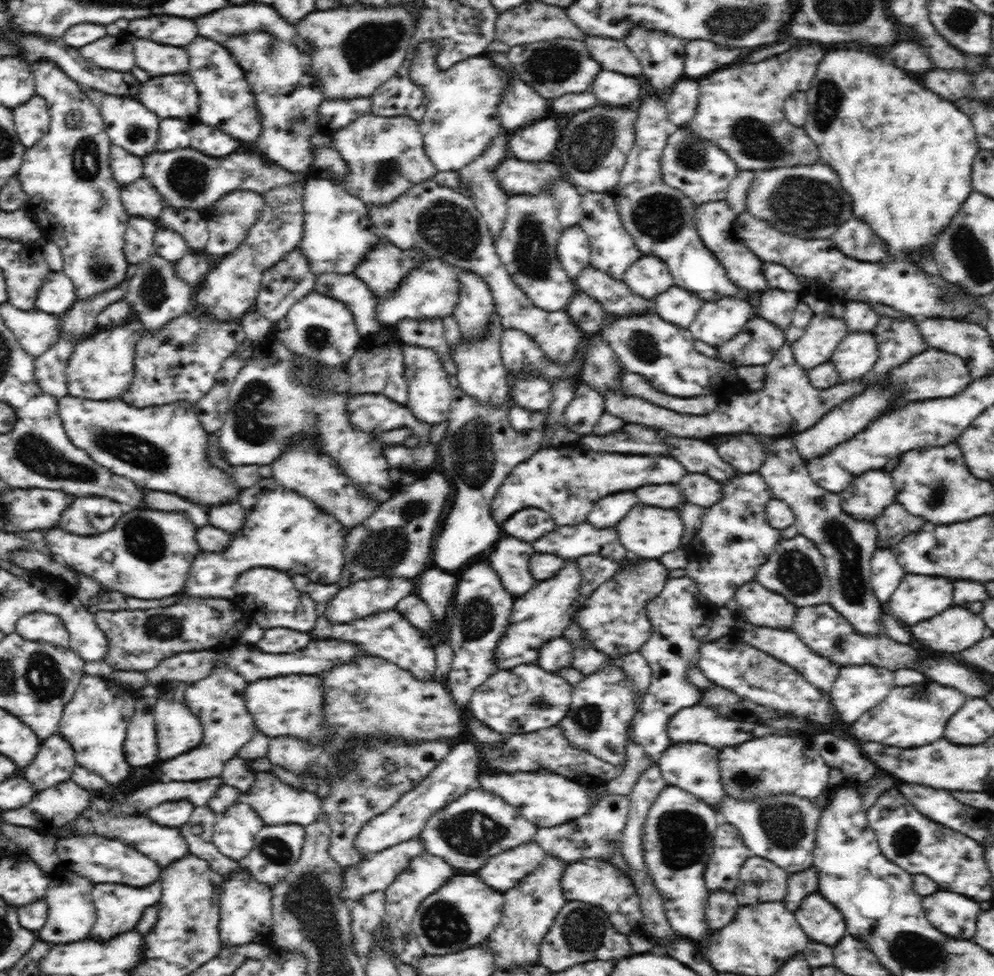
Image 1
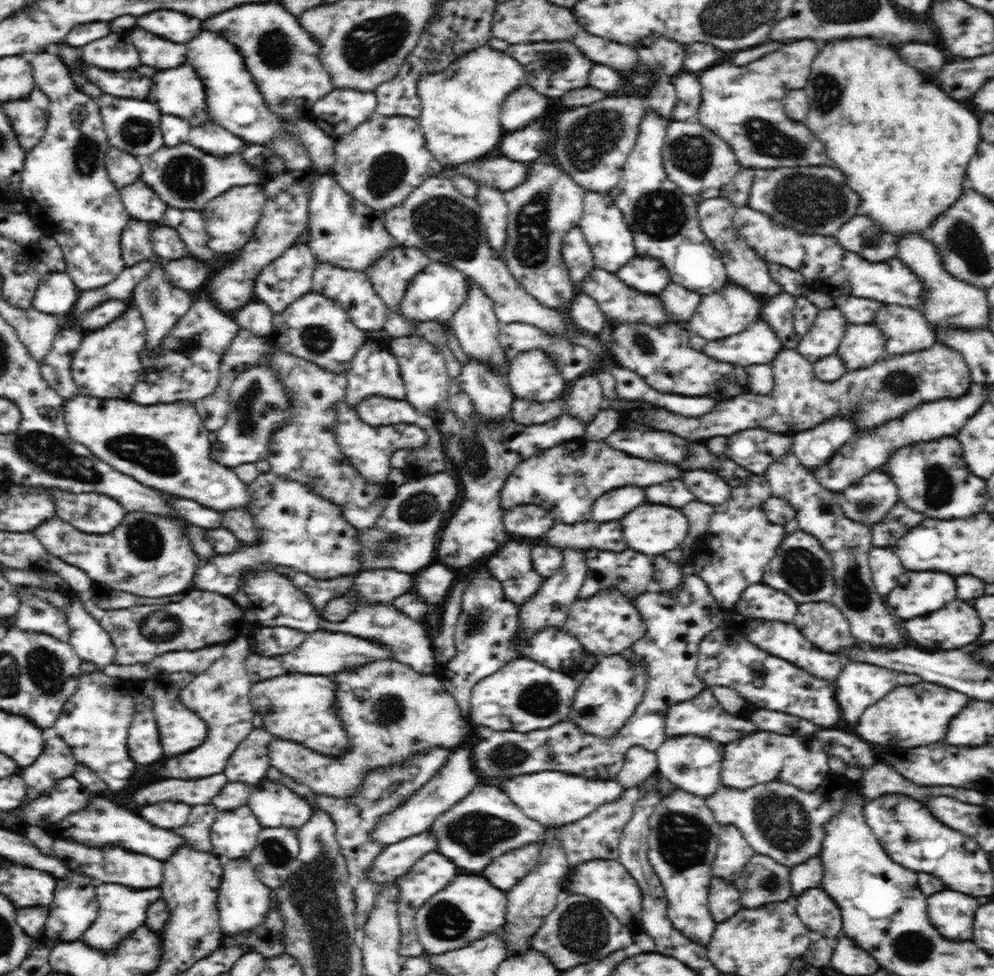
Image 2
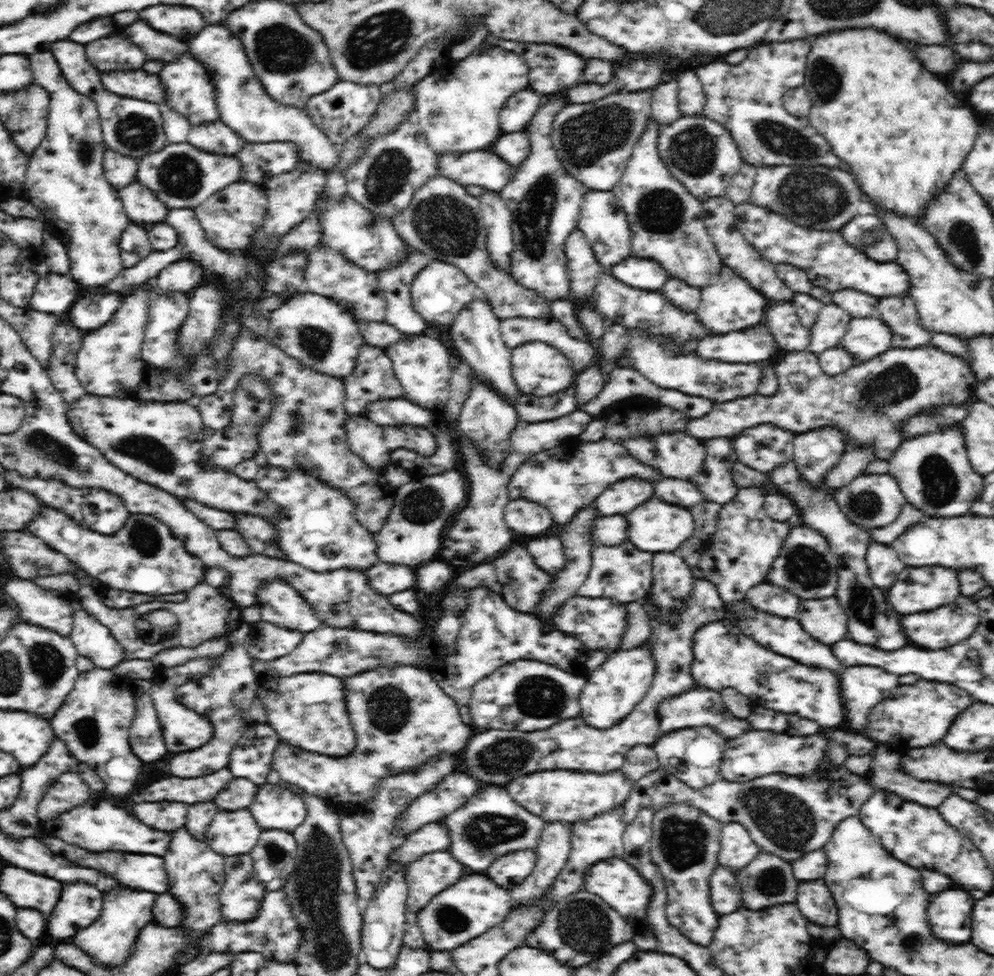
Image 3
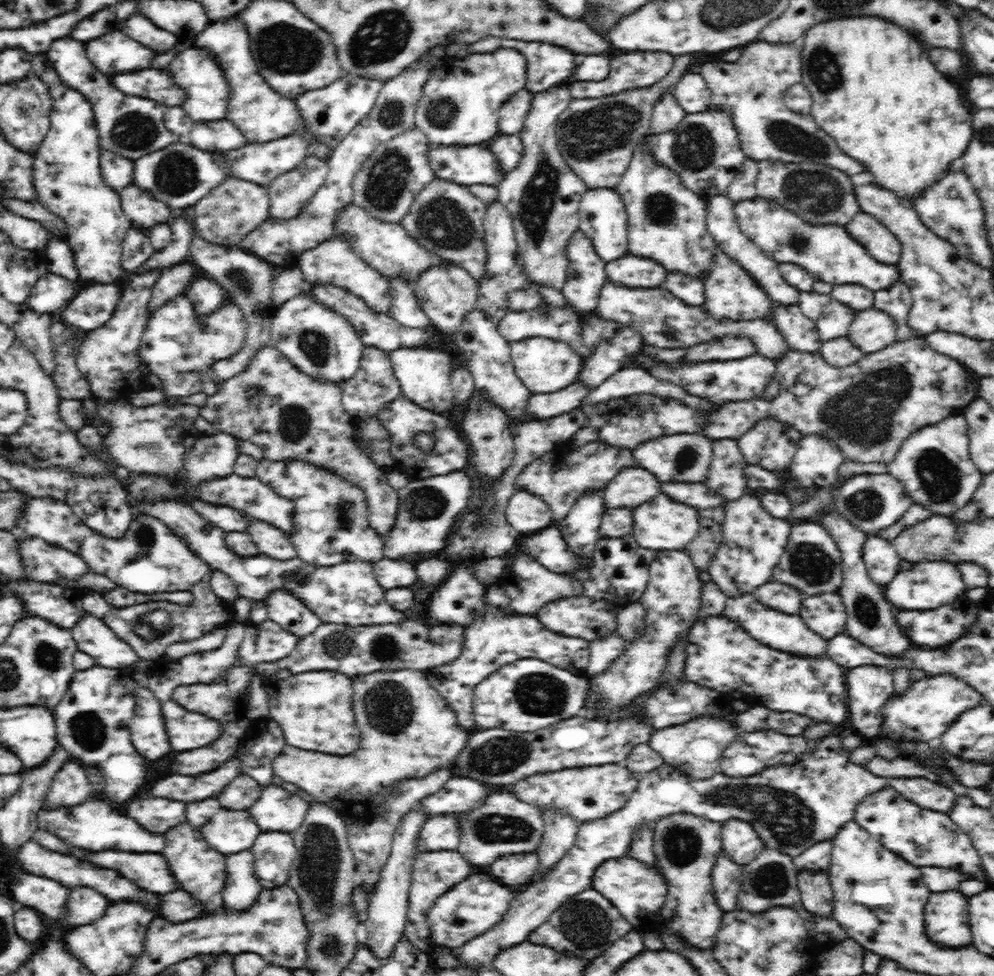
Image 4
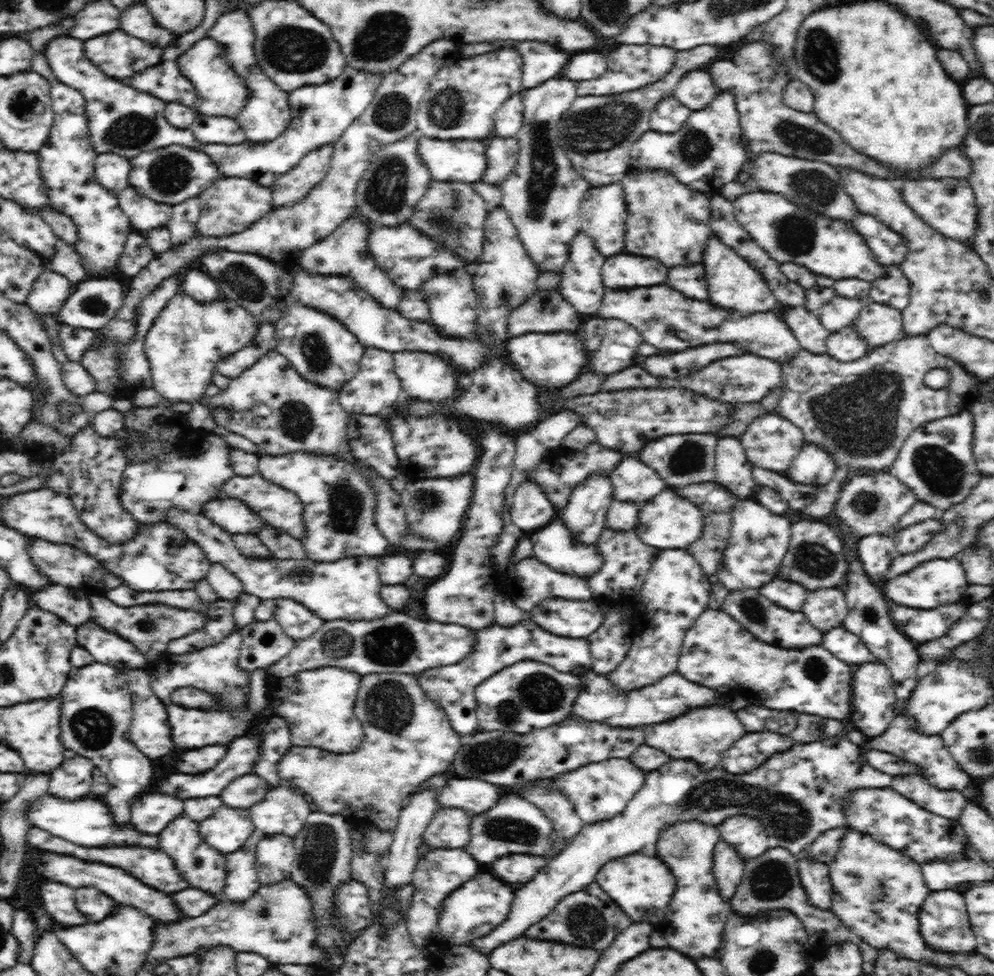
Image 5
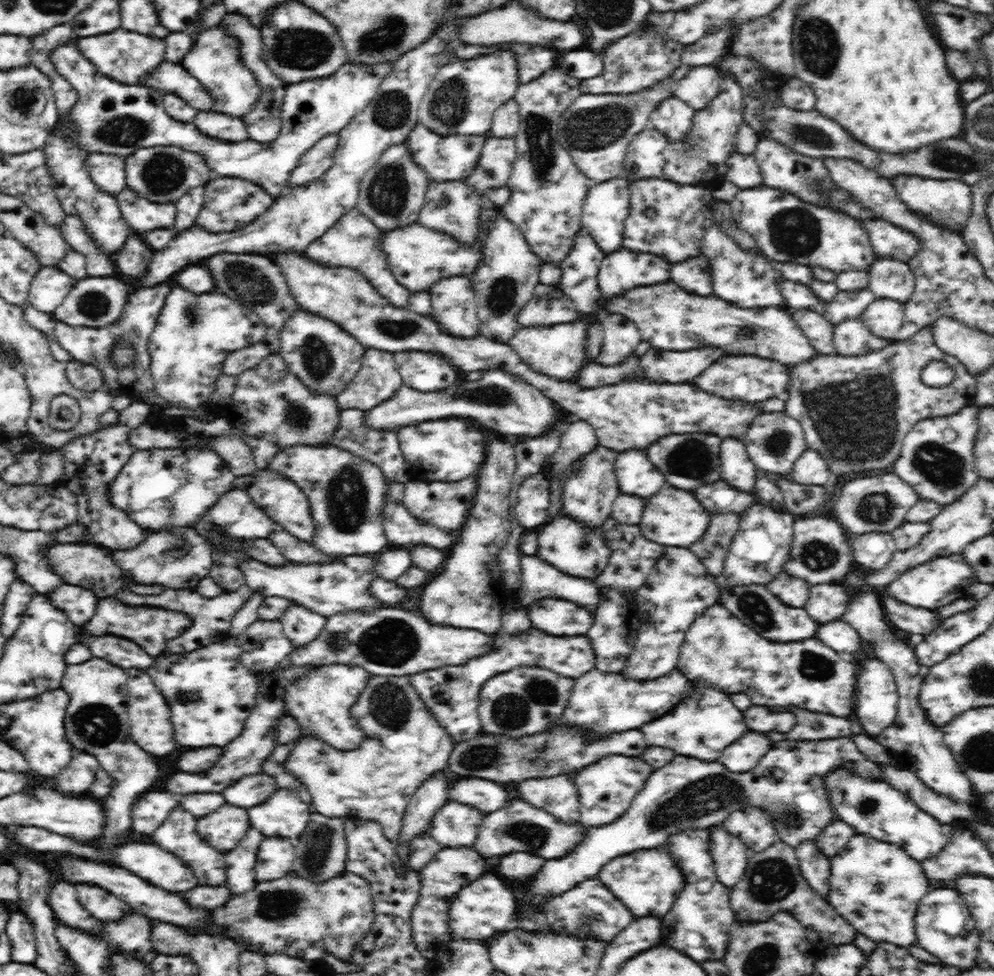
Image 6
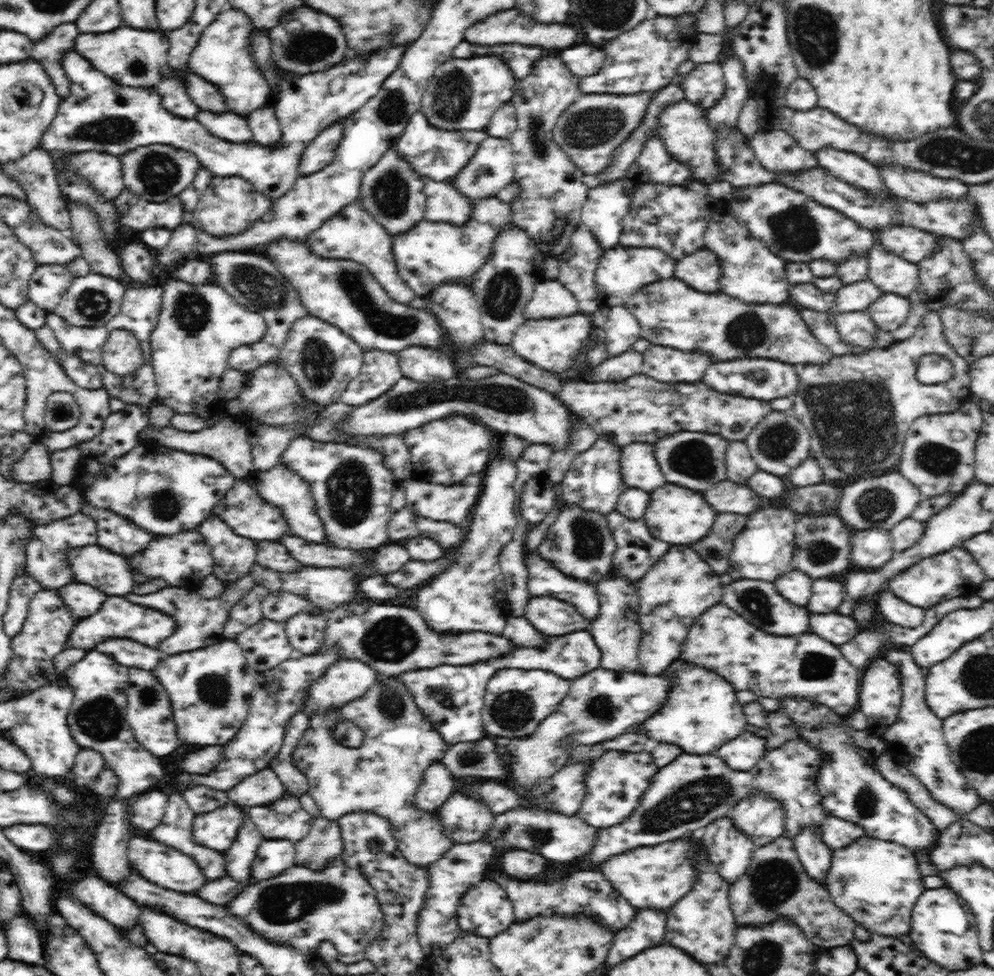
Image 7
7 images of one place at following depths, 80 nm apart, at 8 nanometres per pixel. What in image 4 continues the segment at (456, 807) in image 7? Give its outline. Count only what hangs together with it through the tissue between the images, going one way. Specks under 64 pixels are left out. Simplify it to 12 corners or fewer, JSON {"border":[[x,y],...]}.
{"border":[[455,814],[436,815],[416,834],[416,852],[456,851]]}

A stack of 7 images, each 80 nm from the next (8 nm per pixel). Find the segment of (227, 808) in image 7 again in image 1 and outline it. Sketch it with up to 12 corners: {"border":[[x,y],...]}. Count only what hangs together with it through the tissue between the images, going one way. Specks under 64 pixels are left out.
{"border":[[244,802],[216,814],[213,843],[222,855],[250,854],[265,822]]}

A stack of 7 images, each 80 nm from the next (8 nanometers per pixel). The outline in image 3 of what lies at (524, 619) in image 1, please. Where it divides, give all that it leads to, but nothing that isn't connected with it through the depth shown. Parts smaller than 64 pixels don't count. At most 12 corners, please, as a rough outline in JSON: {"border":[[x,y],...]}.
{"border":[[594,503],[561,530],[567,563],[531,614],[547,621],[578,594],[591,569]]}

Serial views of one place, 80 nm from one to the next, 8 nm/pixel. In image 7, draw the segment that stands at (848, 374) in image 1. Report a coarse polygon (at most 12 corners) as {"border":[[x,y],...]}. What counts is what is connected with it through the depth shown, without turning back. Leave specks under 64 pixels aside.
{"border":[[882,293],[866,313],[892,332],[907,321],[908,296]]}

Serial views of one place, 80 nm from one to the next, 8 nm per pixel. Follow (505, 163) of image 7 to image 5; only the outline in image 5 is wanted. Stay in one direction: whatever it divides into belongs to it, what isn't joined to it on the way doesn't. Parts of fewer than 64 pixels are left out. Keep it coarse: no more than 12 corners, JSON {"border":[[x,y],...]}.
{"border":[[493,136],[485,143],[481,181],[502,184],[519,157],[517,138]]}

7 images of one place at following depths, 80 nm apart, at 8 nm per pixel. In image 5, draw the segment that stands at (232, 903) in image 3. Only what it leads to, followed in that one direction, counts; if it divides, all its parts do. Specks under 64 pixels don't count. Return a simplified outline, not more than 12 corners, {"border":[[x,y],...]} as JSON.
{"border":[[256,833],[226,853],[224,900],[246,902],[260,887]]}

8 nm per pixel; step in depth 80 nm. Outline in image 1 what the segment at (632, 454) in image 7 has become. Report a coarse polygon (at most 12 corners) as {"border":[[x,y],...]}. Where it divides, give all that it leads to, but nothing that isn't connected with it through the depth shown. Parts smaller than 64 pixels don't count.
{"border":[[634,490],[609,494],[592,504],[586,522],[616,527],[632,506]]}

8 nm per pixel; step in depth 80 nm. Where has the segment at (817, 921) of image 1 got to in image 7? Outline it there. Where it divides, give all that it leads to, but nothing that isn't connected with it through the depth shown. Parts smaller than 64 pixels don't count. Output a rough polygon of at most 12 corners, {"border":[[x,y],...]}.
{"border":[[820,830],[793,843],[804,870],[826,886],[832,852]]}

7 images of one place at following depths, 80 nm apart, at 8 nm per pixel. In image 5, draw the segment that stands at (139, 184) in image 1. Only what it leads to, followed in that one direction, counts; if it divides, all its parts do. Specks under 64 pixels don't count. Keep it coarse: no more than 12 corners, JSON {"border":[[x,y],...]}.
{"border":[[132,188],[120,208],[137,232],[165,226],[172,207]]}

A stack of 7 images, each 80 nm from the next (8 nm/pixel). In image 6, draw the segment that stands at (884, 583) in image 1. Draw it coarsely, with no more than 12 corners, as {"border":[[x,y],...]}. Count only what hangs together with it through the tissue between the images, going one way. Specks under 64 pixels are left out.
{"border":[[890,533],[855,536],[855,563],[880,570],[897,552]]}

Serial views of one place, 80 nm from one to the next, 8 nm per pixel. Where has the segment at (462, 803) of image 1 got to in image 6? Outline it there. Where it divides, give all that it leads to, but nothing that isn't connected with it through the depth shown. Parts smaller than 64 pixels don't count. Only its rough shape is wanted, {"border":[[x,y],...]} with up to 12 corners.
{"border":[[515,798],[486,813],[472,849],[562,858],[586,827]]}

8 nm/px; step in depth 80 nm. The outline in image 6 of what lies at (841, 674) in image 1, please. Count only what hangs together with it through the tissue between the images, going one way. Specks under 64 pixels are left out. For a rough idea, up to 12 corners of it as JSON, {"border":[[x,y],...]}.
{"border":[[879,659],[859,666],[852,717],[875,737],[894,722],[896,679]]}

